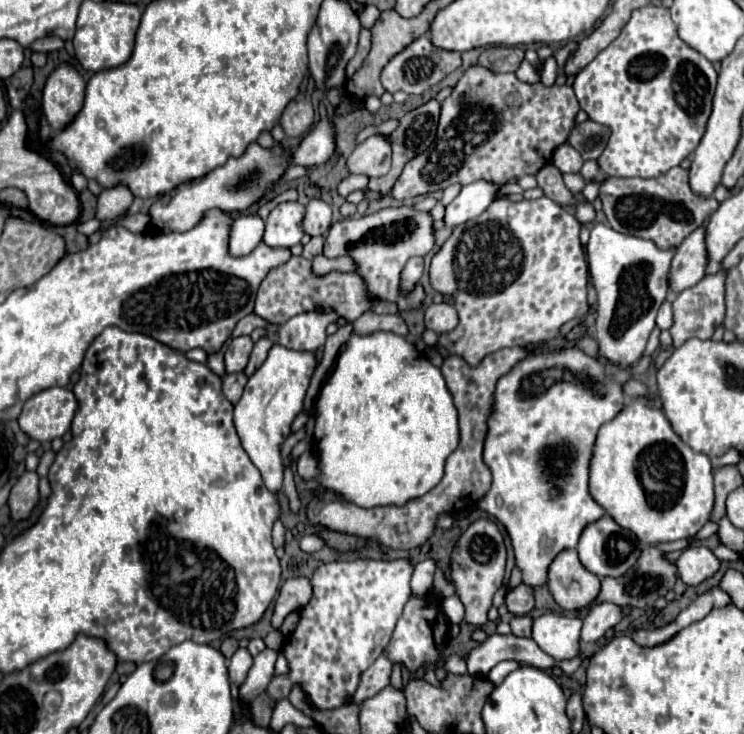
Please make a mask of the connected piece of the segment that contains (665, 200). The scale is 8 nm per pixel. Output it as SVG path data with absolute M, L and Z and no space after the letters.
M674 166L656 178L604 178L600 200L604 204L604 214L616 232L652 240L662 250L678 248L682 240L692 234L692 230L700 228L720 206L714 196L700 198L698 194L692 194L688 170L682 166Z

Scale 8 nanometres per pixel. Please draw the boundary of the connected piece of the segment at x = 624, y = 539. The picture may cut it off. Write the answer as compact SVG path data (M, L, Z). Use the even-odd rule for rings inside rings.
M608 514L602 516L600 520L588 524L582 530L582 536L580 536L576 550L578 550L582 566L586 570L590 570L592 574L596 574L598 578L604 578L604 576L620 578L620 576L624 576L638 562L640 552L642 552L638 546L638 538L630 530L624 530L622 526L618 526Z

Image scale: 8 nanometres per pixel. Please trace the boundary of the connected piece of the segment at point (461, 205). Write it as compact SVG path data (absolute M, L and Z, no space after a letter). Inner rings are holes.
M484 180L464 186L462 192L446 206L444 224L448 228L456 228L456 226L480 216L490 206L490 202L494 202L496 192L498 192L498 186L484 182Z

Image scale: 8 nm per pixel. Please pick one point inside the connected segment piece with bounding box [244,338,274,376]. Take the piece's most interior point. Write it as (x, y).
(261, 348)

